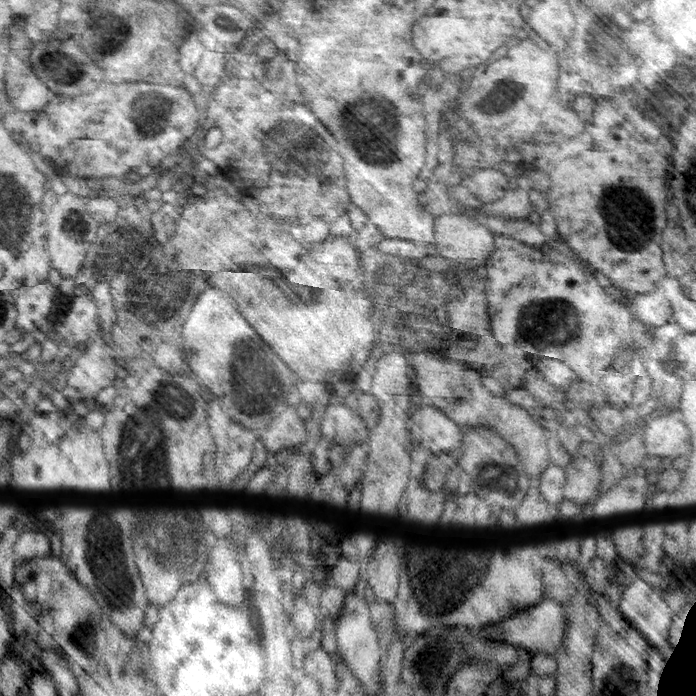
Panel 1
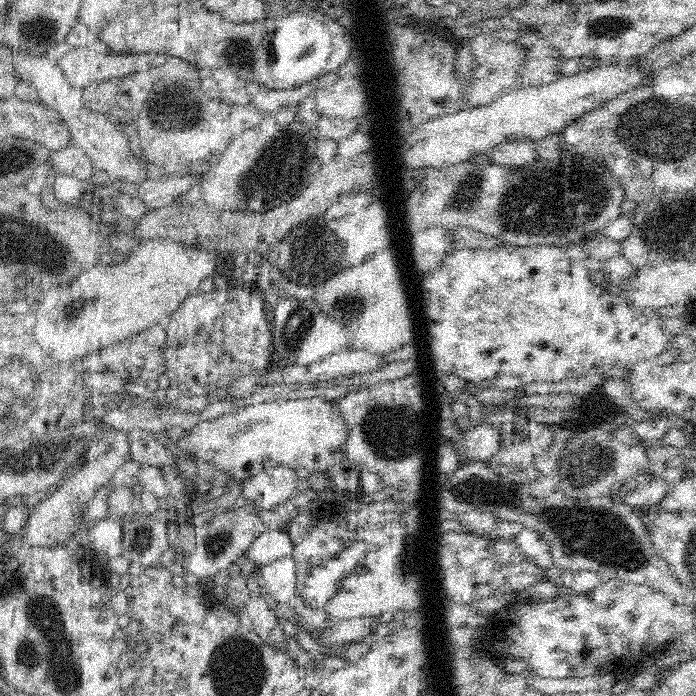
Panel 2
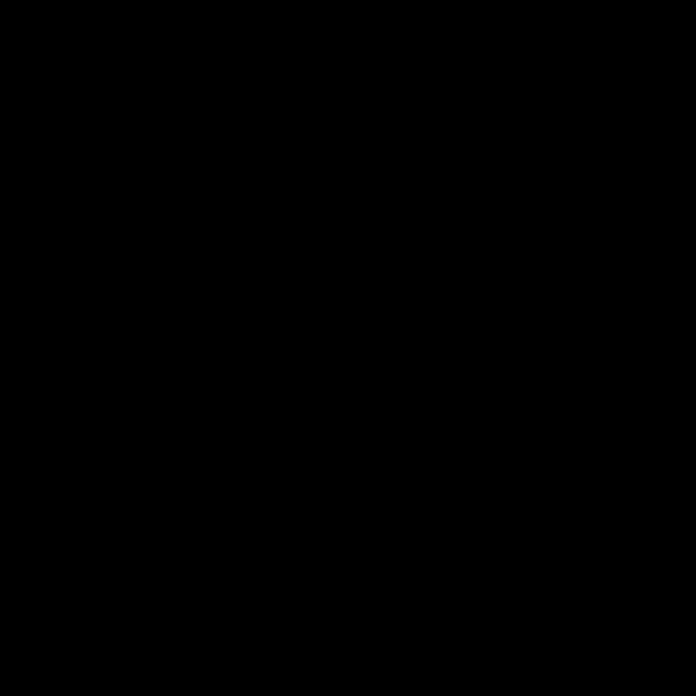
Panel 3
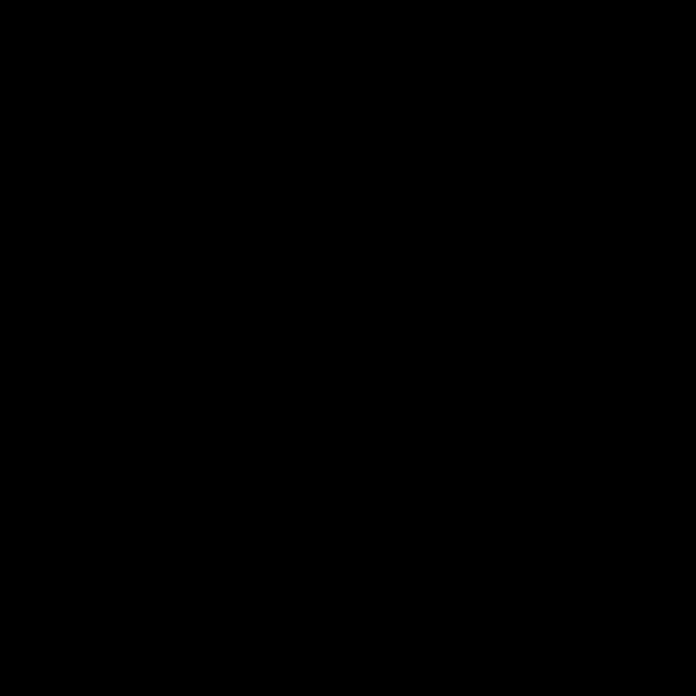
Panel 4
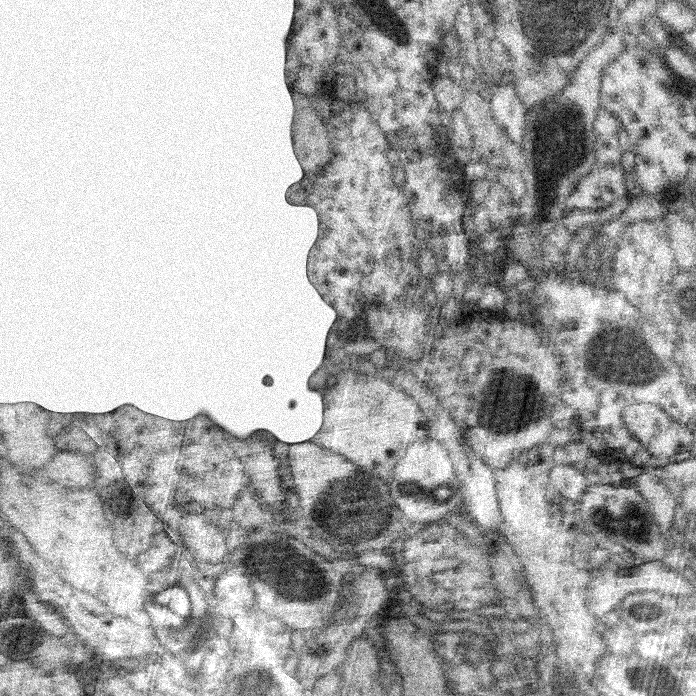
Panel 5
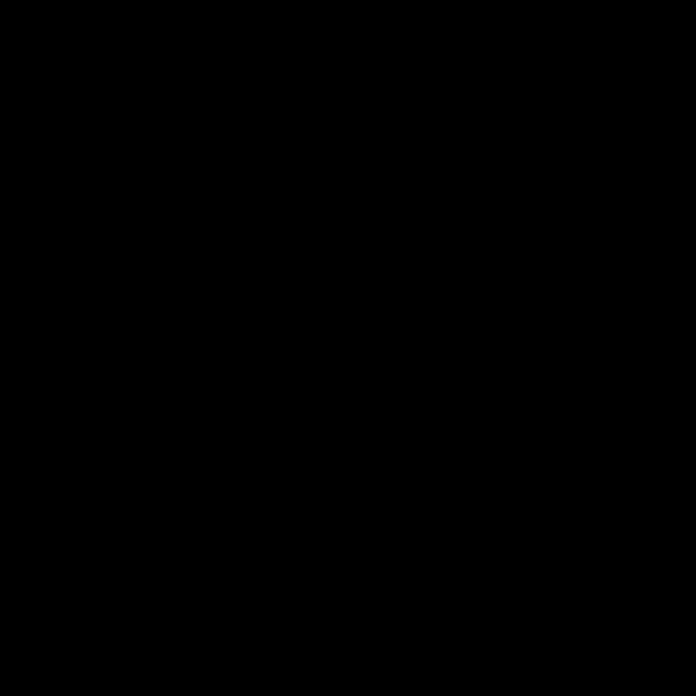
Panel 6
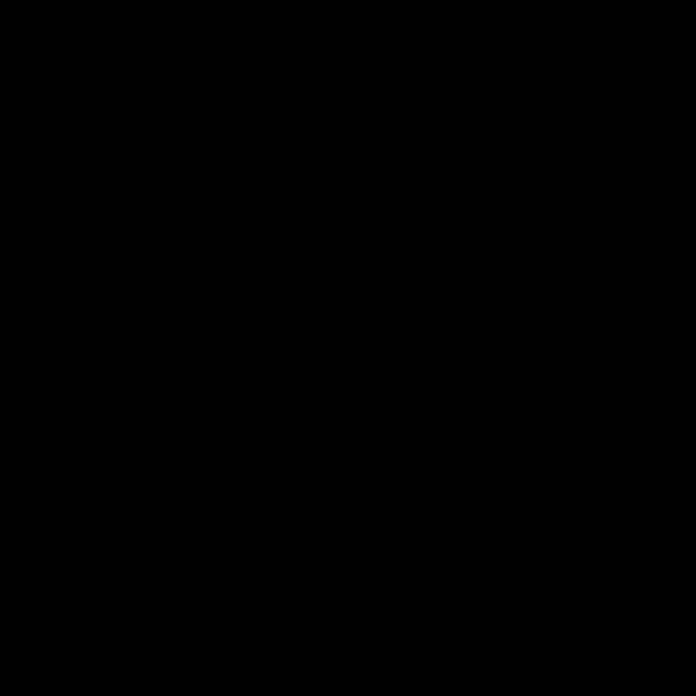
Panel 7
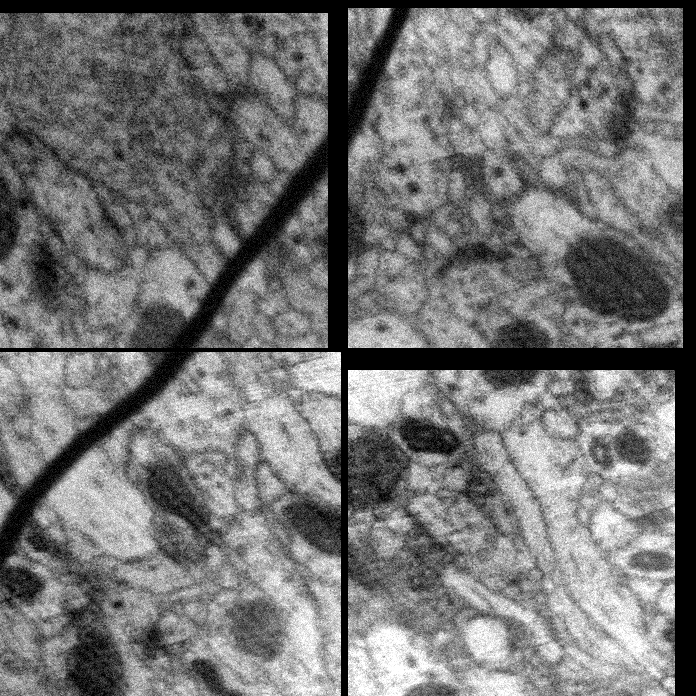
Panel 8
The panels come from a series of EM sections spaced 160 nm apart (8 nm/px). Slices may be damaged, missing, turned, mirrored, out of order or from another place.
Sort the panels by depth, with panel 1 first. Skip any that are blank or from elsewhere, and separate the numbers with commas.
1, 2, 5, 8

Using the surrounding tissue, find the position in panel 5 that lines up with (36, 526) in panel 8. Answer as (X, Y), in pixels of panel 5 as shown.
(45, 596)

